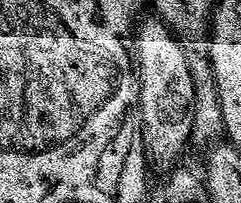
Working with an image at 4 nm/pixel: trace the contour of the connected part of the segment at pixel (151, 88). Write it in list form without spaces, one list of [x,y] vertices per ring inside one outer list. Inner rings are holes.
[[[158,17],[140,18],[133,31],[133,59],[137,64],[139,106],[137,126],[143,142],[143,158],[148,168],[166,173],[180,162],[183,150],[193,139],[195,86],[191,72],[192,60],[174,31]]]

